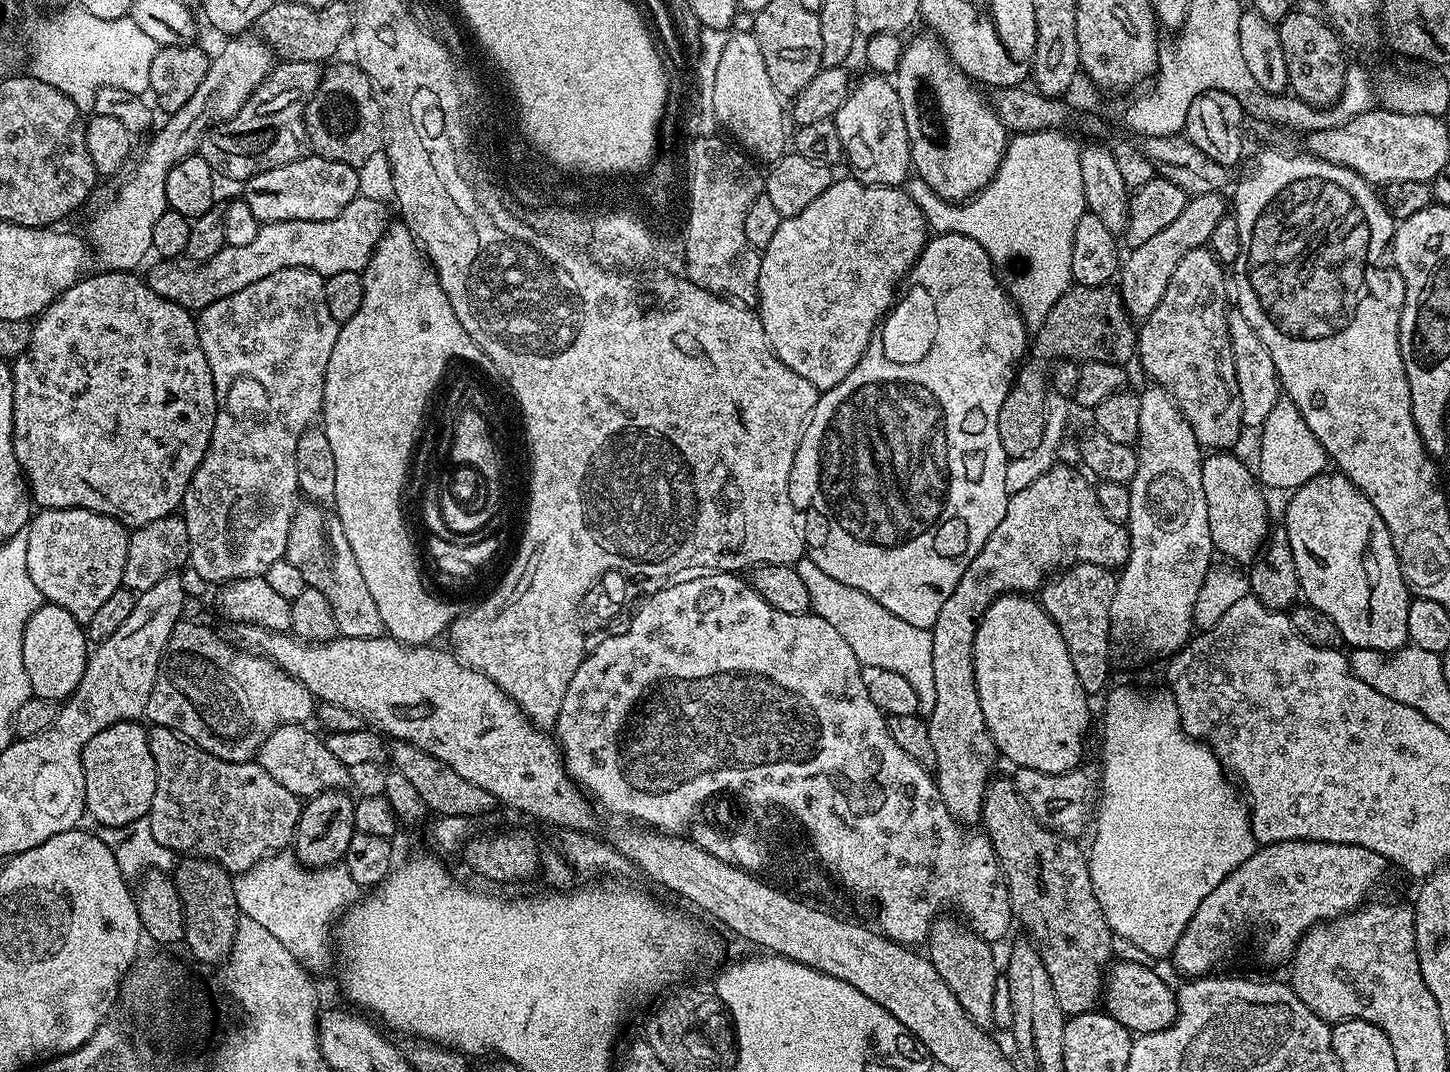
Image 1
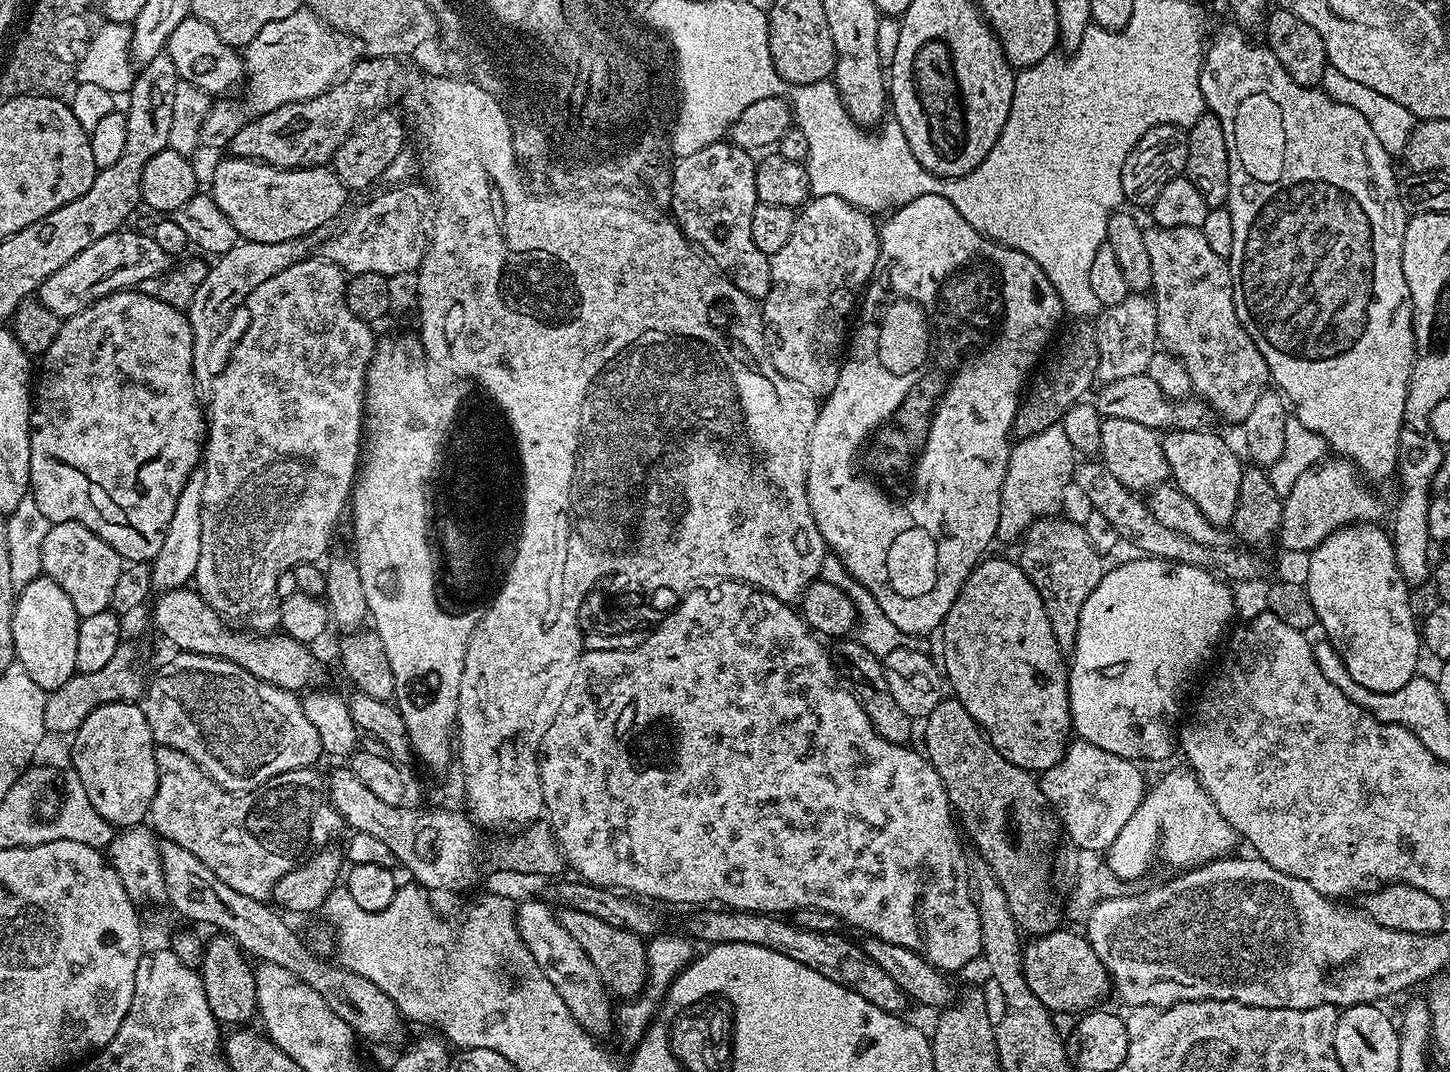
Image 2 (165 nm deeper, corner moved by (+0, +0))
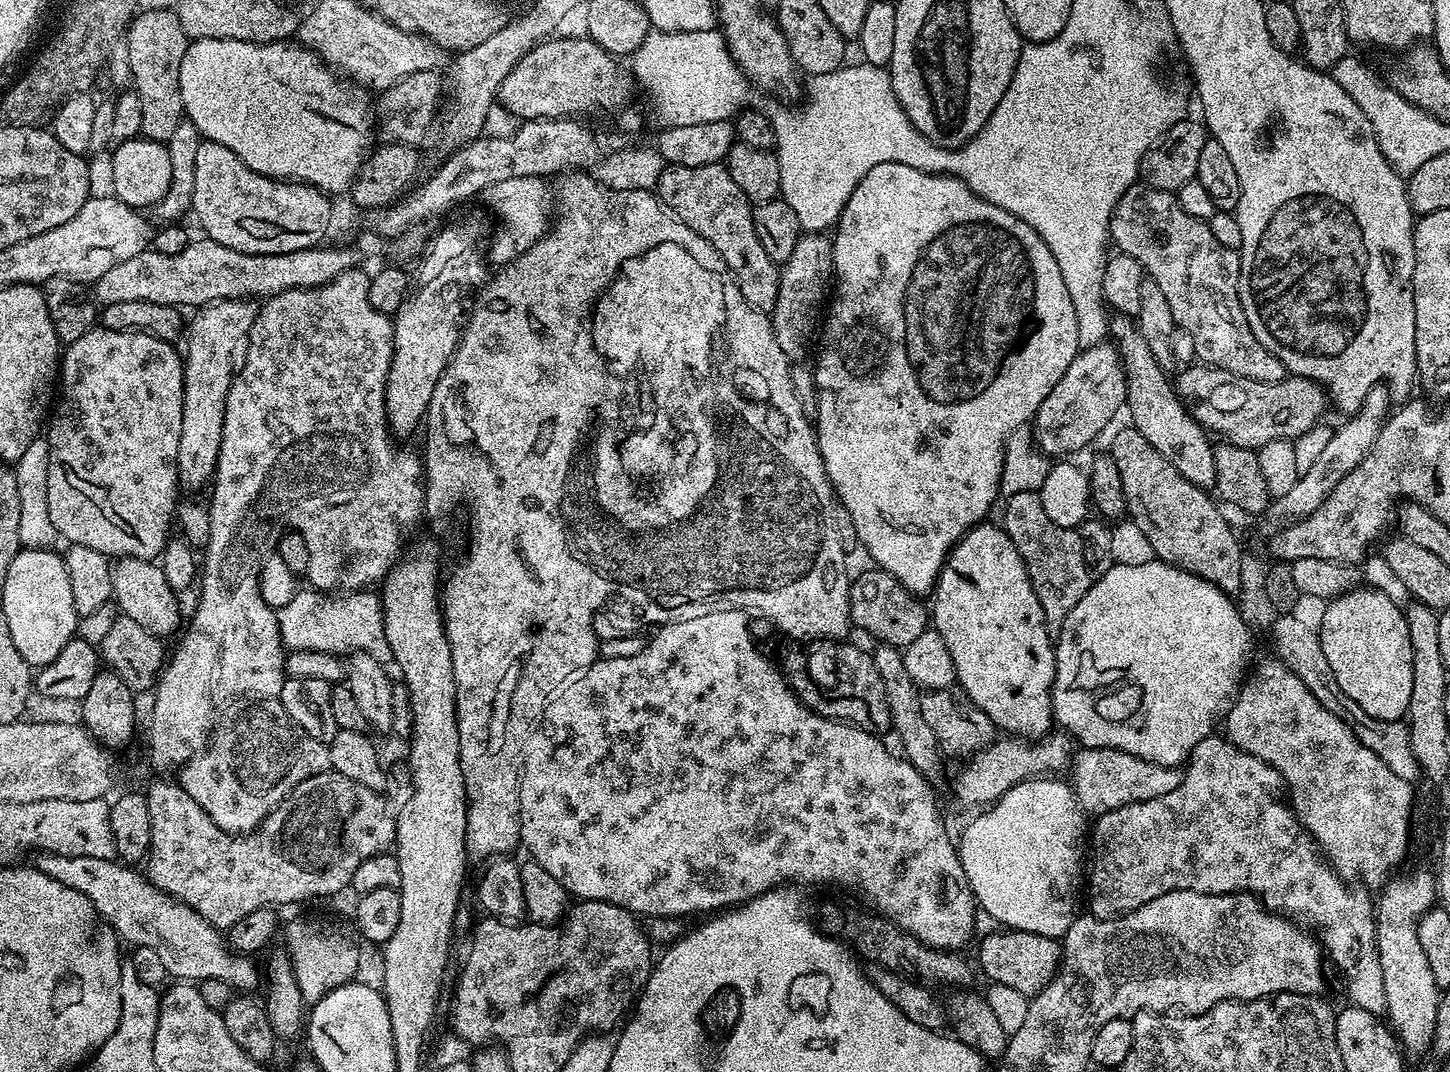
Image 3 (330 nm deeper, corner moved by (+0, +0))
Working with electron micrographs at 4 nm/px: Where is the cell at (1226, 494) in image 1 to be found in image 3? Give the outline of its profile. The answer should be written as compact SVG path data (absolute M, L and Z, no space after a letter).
M1113 315L1110 320L1110 336L1124 362L1124 381L1128 387L1126 412L1132 415L1131 427L1136 428L1138 434L1142 434L1142 438L1146 438L1146 442L1150 442L1150 446L1154 446L1154 450L1158 450L1158 454L1162 454L1162 458L1166 458L1166 462L1170 462L1170 466L1174 466L1174 470L1178 470L1178 474L1182 474L1182 478L1194 482L1194 486L1199 488L1215 489L1216 463L1212 453L1213 441L1208 441L1209 433L1201 428L1200 423L1188 413L1184 401L1176 394L1170 376L1168 380L1169 373L1154 358L1154 354L1150 354L1150 346L1146 346L1146 338L1142 338L1135 319L1131 316Z

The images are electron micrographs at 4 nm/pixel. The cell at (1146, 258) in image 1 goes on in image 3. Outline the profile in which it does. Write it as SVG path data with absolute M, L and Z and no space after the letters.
M1105 342L1077 352L1074 362L1062 374L1062 382L1046 394L1042 406L1038 406L1034 417L1034 439L1037 449L1048 458L1068 458L1071 452L1080 452L1112 419L1116 411L1125 407L1128 398L1128 387L1124 381L1124 362L1116 350L1115 343Z

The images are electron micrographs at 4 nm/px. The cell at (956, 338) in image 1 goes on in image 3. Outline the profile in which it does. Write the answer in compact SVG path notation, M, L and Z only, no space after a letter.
M882 162L882 166L874 166L874 170L858 182L834 225L835 232L836 236L831 237L834 291L822 320L822 335L818 340L820 357L814 365L816 444L835 499L849 511L863 551L868 551L879 571L889 572L906 591L924 598L927 592L929 595L935 589L948 553L971 528L987 517L984 515L998 500L1004 443L1008 436L1035 417L1046 394L1062 382L1062 374L1066 374L1070 362L1074 362L1077 352L1081 351L1078 318L1074 314L1074 302L1070 302L1070 294L1066 291L1066 282L1062 282L1062 270L1058 270L1058 262L1054 262L1054 254L1050 254L1050 246L1046 246L1022 218L975 196L952 176L935 176L932 172L914 170L914 166Z

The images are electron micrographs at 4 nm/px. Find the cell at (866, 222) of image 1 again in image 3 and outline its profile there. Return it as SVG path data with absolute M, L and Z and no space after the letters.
M824 234L801 235L800 241L794 246L794 254L790 254L790 258L780 268L778 302L770 314L778 346L782 346L789 361L803 361L808 347L817 339L818 329L822 324L822 309L826 304L826 293L833 276L831 239Z

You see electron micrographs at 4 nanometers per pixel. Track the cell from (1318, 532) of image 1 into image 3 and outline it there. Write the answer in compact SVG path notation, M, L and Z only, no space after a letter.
M1358 586L1353 590L1329 599L1328 609L1320 616L1318 631L1322 642L1322 654L1330 662L1330 670L1346 698L1354 698L1358 706L1370 718L1379 720L1404 720L1410 706L1412 677L1412 651L1410 650L1410 630L1404 617L1405 609L1395 604L1382 592L1371 586Z

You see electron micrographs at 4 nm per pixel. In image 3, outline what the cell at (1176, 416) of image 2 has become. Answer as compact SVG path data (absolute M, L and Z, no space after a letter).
M1199 362L1189 363L1180 372L1180 377L1175 377L1174 387L1177 396L1184 401L1188 413L1200 423L1201 428L1209 433L1220 435L1221 441L1258 450L1266 446L1266 442L1275 440L1295 441L1306 430L1325 419L1324 407L1329 407L1330 401L1321 385L1315 380L1307 380L1304 376L1285 375L1278 382L1258 382L1238 374L1230 374L1230 370L1214 368L1210 364Z

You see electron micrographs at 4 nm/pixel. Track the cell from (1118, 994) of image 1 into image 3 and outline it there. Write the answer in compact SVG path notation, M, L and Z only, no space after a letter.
M996 930L980 944L980 968L989 977L991 983L1011 986L1029 998L1037 996L1060 967L1062 944L1059 939L1030 934L1029 932L1014 932L1011 930Z

